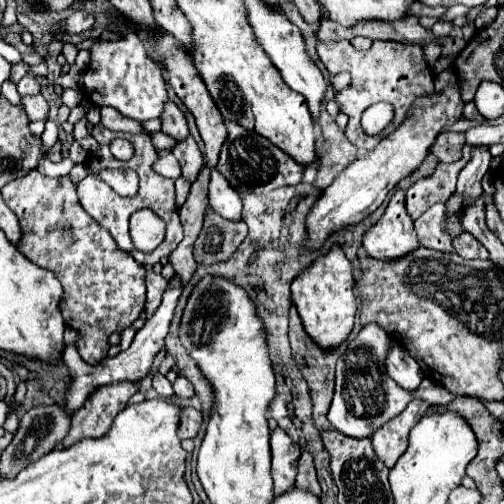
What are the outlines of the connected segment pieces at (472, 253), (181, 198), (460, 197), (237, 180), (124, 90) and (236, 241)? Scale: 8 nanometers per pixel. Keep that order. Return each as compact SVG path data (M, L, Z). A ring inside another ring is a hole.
M460 233L458 237L454 237L452 241L454 251L462 257L462 259L488 259L488 251L482 243L478 243L476 237L472 237L470 233Z
M182 176L178 177L175 181L176 205L178 209L184 205L186 201L191 183L188 183Z
M474 147L474 155L468 161L468 165L460 171L458 175L458 185L456 191L450 195L450 199L444 203L446 205L446 219L448 217L458 217L462 211L468 207L472 199L478 199L482 195L482 177L488 171L490 165L490 153L488 147Z
M226 121L226 129L228 129L228 137L222 147L222 161L218 165L218 171L226 177L226 181L234 189L248 187L248 189L252 189L252 193L264 195L272 189L300 183L304 169L282 149L278 149L262 135L258 135L250 129L244 129L242 125L238 125L234 121Z
M132 31L118 41L98 41L90 47L90 63L84 71L82 95L94 107L114 107L120 115L140 123L160 117L168 101L166 79L162 77L160 67L148 59L144 45Z
M208 209L202 231L194 243L194 259L202 265L228 261L246 235L246 223L226 223L226 219L216 215L216 211Z

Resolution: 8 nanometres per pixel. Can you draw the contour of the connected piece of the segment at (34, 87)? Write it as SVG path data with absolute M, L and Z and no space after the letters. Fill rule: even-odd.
M26 75L18 81L18 93L20 95L34 95L34 93L40 93L40 83L36 81L36 75Z

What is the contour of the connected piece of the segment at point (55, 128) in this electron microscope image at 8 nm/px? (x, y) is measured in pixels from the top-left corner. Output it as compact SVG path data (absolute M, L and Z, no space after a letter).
M46 121L46 129L42 133L42 141L44 141L44 147L50 147L52 143L58 140L59 126L52 122Z

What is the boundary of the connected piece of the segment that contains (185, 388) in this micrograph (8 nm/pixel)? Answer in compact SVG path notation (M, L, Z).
M182 375L174 381L174 391L176 391L178 399L190 399L190 397L194 397L194 389L192 389L190 381L186 377L182 377Z

